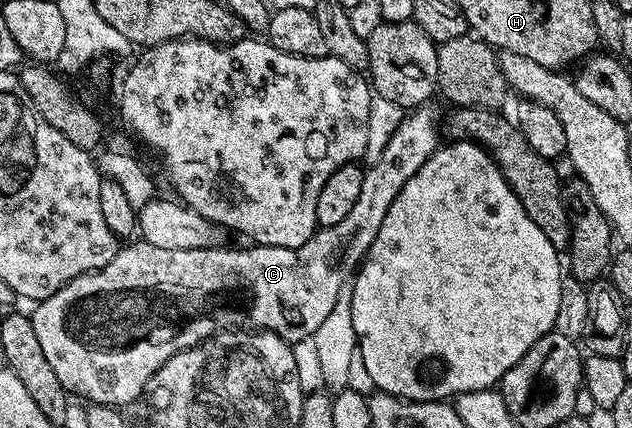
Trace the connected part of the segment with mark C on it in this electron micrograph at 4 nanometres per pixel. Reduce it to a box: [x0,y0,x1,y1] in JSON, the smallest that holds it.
[29,103,444,407]

